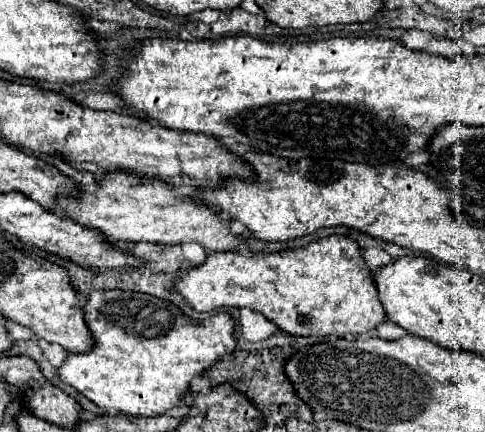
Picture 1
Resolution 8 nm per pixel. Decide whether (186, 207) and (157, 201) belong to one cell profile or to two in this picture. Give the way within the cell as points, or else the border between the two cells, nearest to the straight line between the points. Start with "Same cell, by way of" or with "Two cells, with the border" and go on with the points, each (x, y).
Same cell, by way of (166, 201)

